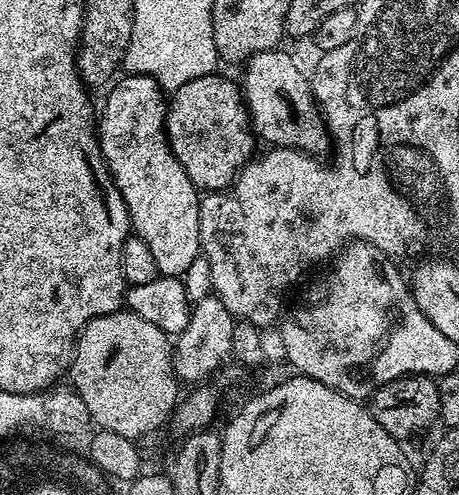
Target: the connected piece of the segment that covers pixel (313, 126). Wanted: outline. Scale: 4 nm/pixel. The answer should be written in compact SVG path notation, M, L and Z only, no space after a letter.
M278 47L271 51L263 51L259 55L249 58L244 62L245 78L240 78L242 94L245 105L249 109L249 119L253 122L253 132L261 137L269 147L282 149L299 149L310 155L328 154L331 149L331 138L325 120L321 117L321 108L317 106L317 100L313 98L313 86L310 78L297 66L297 61L289 53L284 53L284 48Z

